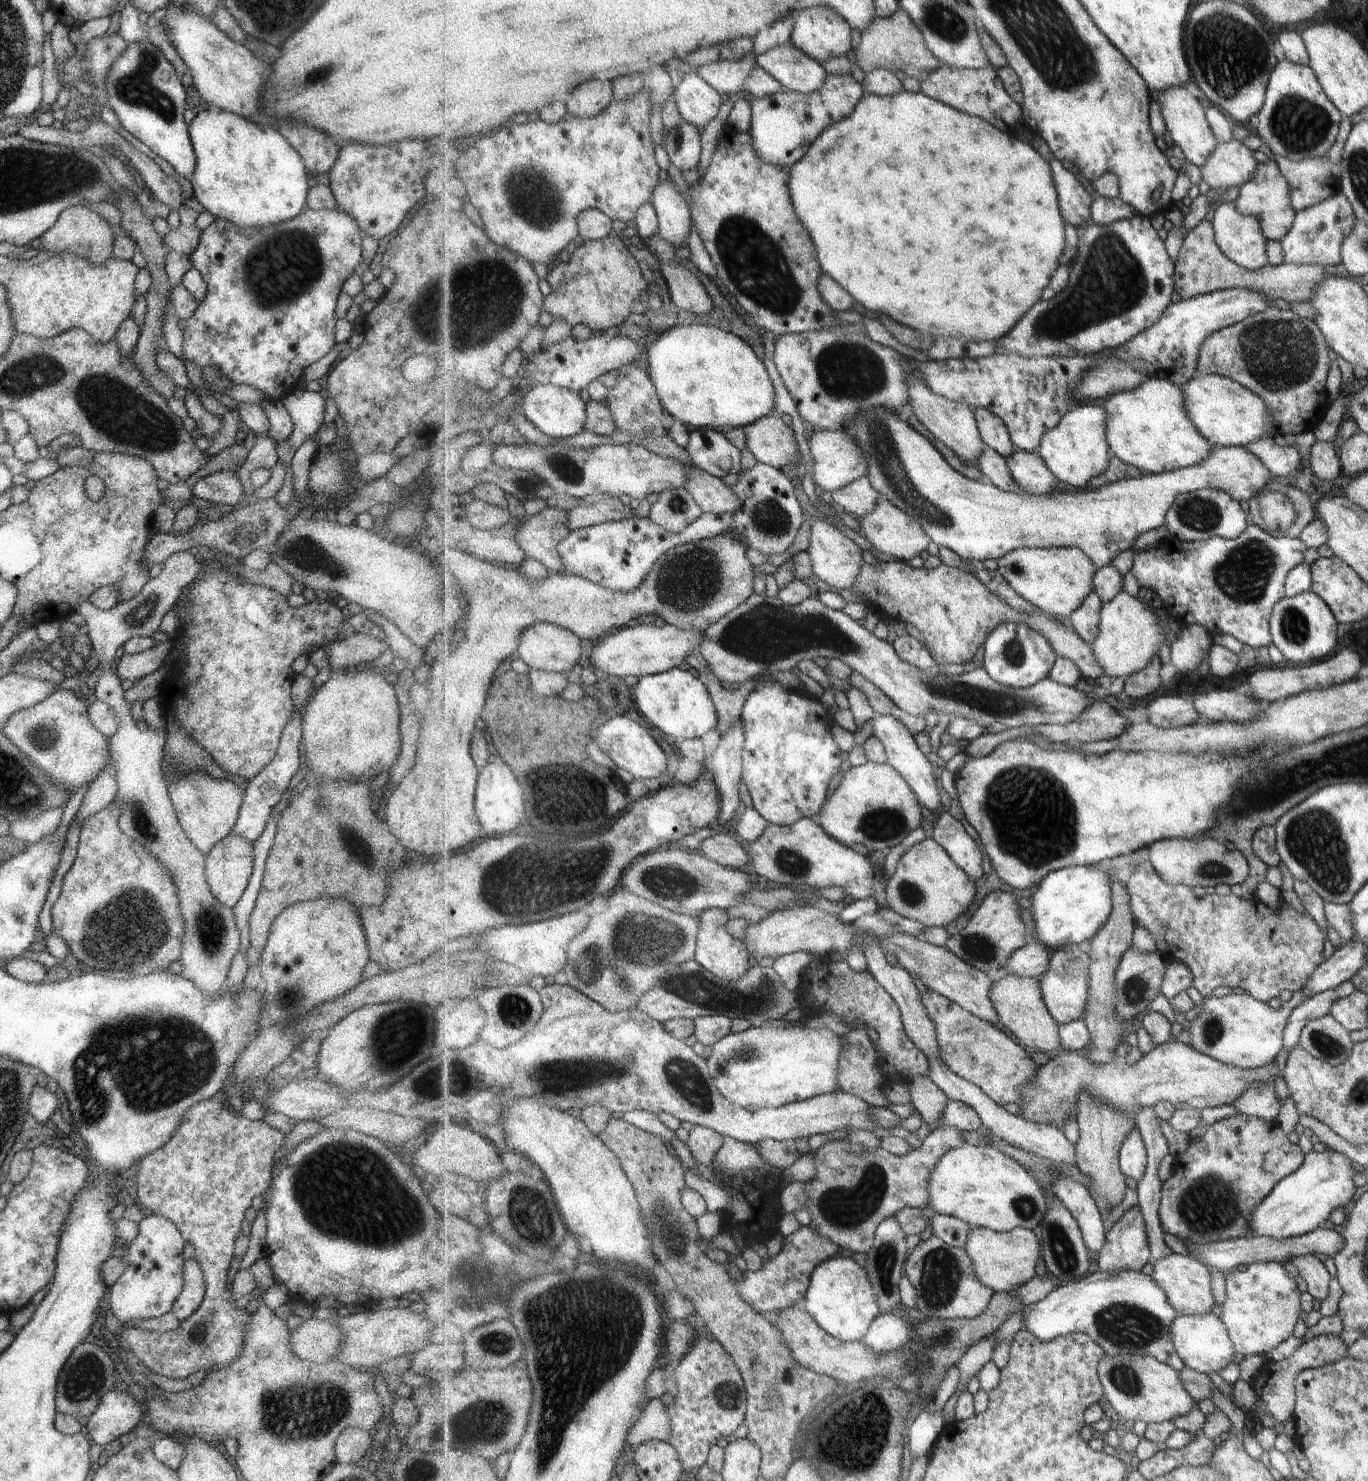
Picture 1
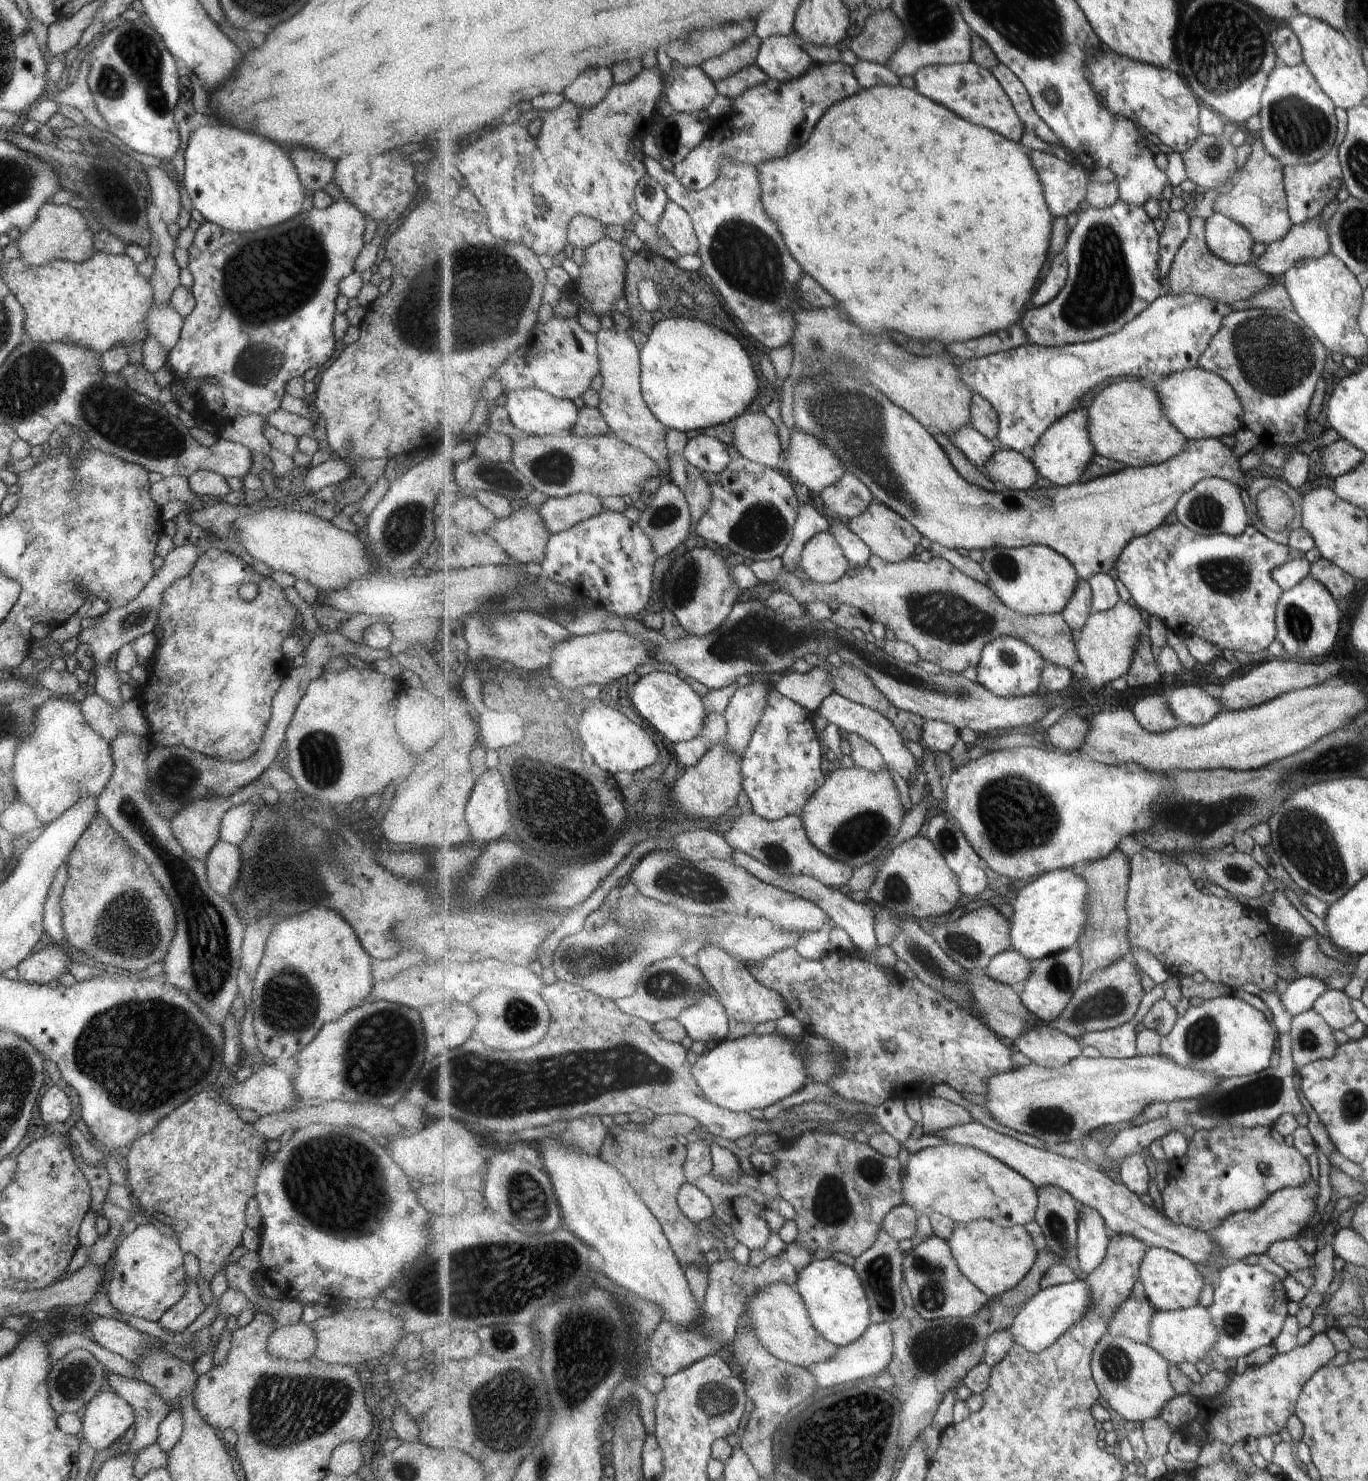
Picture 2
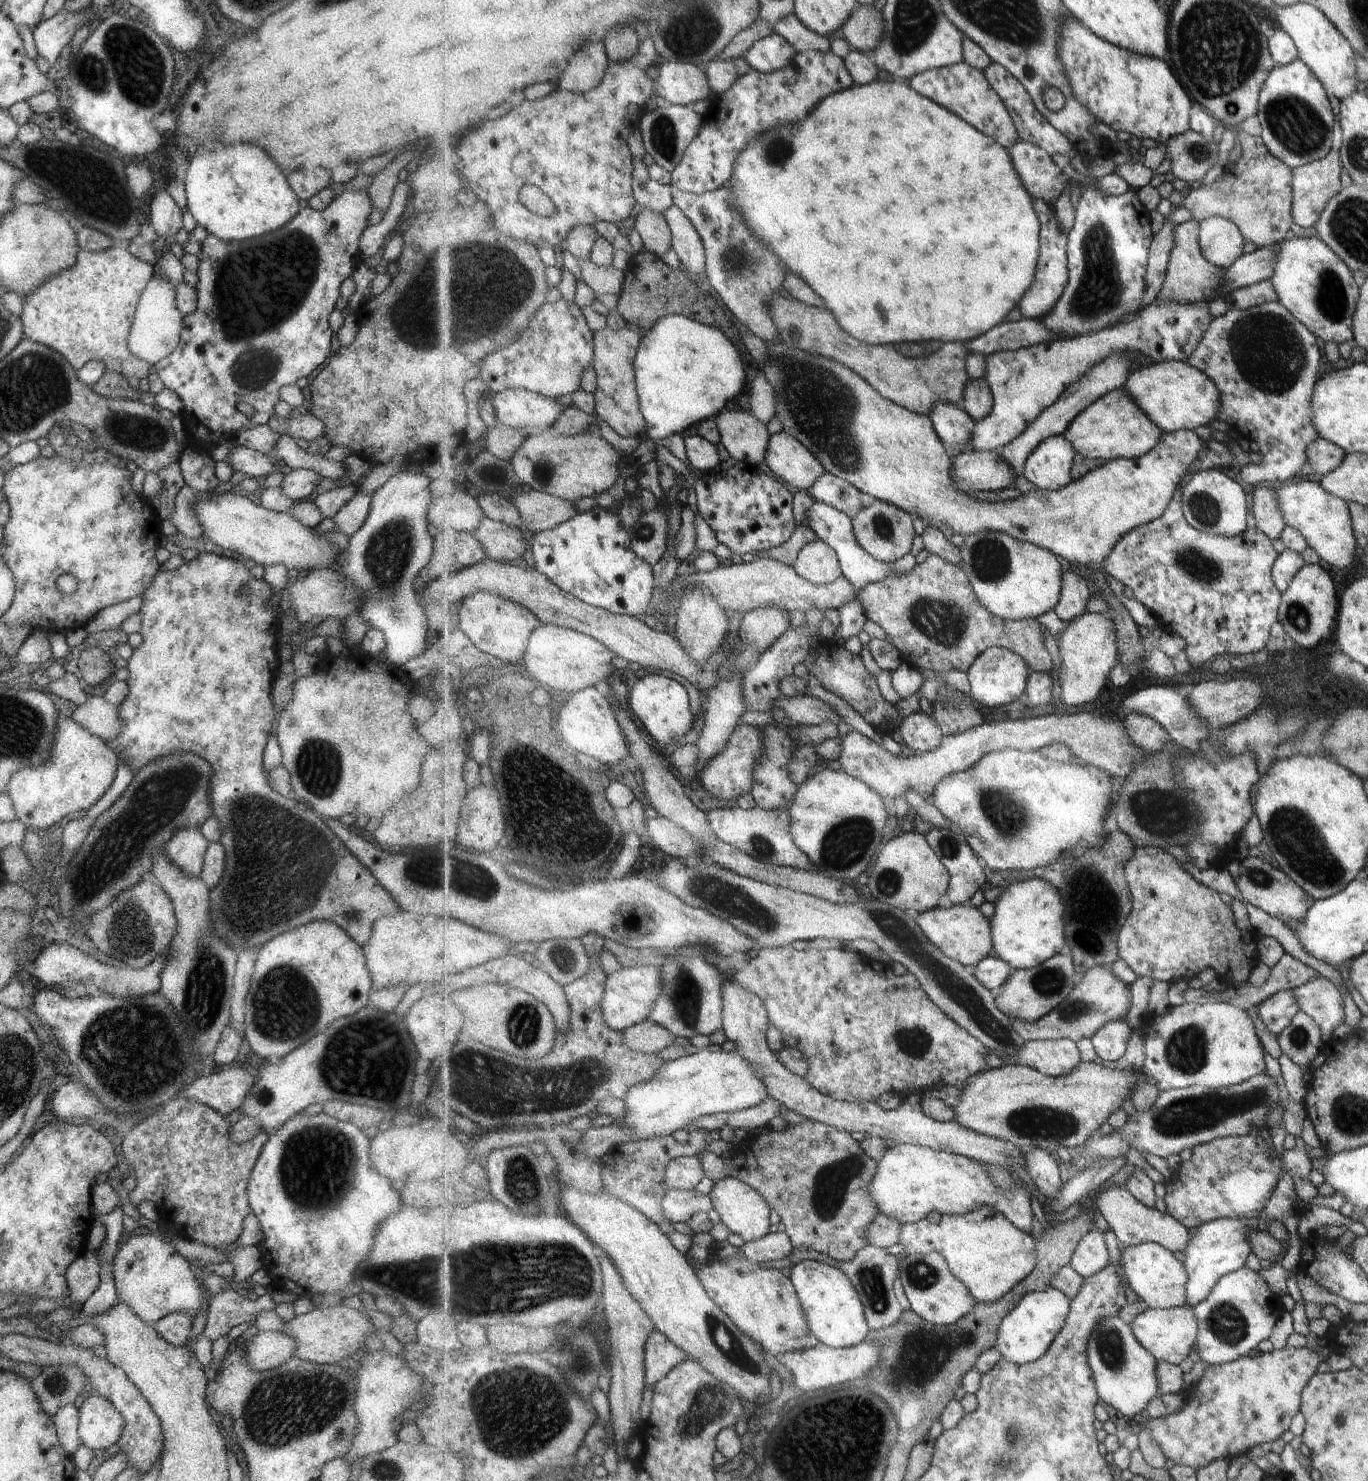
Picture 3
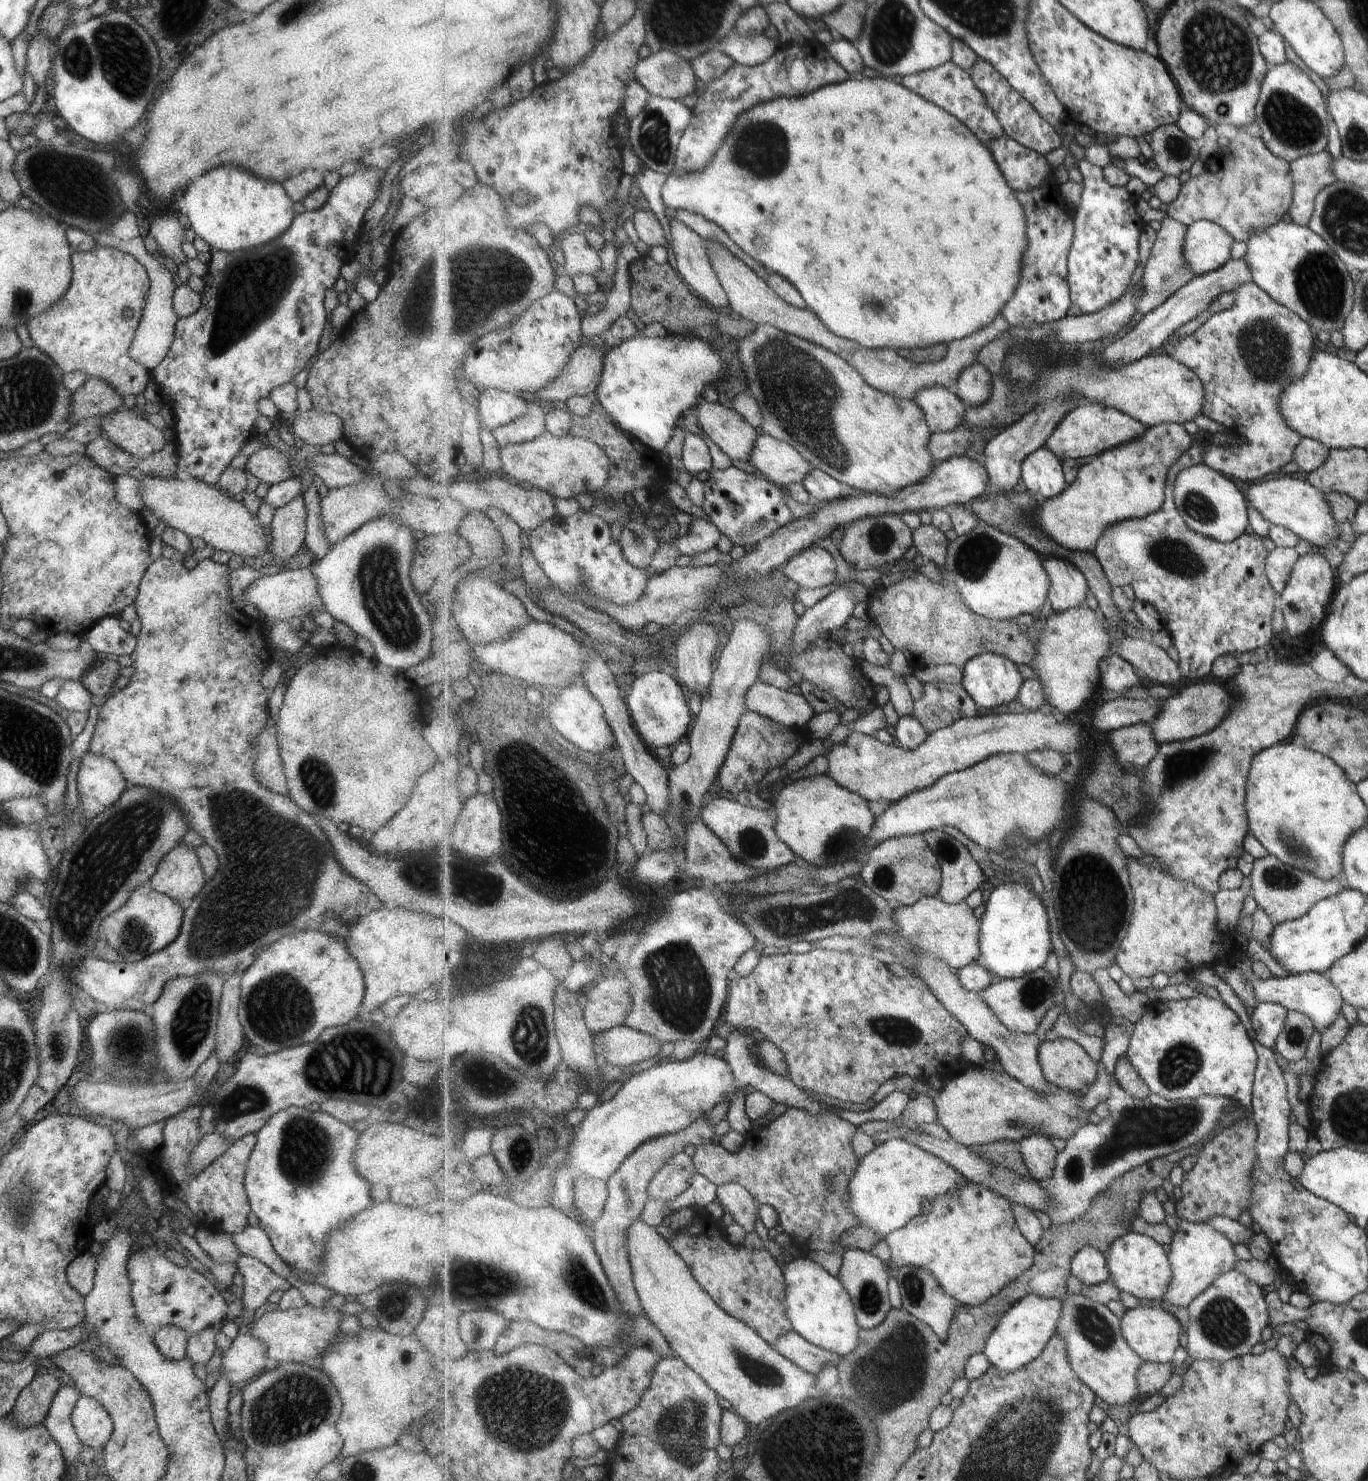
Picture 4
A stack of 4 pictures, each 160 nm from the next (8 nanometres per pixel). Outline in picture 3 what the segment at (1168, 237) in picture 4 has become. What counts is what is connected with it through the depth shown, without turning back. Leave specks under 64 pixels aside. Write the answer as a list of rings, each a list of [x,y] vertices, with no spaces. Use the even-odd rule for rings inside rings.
[[[1195,219],[1181,223],[1175,227],[1174,249],[1168,262],[1167,276],[1159,293],[1159,301],[1169,300],[1180,303],[1210,302],[1224,295],[1228,269],[1215,266],[1202,251],[1200,244],[1200,222]]]

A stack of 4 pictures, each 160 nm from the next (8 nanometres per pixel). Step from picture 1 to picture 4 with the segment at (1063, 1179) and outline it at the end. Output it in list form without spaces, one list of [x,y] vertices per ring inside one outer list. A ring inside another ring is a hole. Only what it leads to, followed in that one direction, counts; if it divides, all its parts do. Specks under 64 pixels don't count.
[[[1092,1245],[1084,1246],[1074,1256],[1072,1274],[1089,1286],[1106,1283],[1112,1275],[1103,1252]]]

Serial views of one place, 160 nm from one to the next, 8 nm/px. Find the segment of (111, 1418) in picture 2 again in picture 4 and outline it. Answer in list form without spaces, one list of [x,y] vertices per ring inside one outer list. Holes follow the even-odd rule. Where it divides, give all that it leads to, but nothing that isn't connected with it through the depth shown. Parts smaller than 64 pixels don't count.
[[[81,1394],[70,1414],[73,1430],[90,1452],[102,1447],[113,1430],[109,1413],[94,1398]]]

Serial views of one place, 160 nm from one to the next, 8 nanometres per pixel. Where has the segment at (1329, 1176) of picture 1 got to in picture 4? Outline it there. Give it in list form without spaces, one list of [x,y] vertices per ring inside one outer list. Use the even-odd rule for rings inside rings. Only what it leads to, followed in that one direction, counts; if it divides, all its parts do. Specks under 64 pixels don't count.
[[[1178,1219],[1178,1229],[1168,1252],[1174,1270],[1174,1282],[1171,1283],[1170,1291],[1166,1293],[1164,1300],[1183,1307],[1188,1307],[1222,1274],[1231,1272],[1238,1262],[1233,1253],[1232,1240],[1211,1223],[1190,1223]]]

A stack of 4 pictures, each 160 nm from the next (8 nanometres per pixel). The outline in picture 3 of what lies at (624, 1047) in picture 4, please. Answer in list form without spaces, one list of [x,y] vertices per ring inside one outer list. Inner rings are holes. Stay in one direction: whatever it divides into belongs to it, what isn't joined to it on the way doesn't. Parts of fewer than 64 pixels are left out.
[[[649,1019],[628,1028],[624,1033],[629,1046],[634,1051],[644,1053],[663,1052],[665,1048],[674,1046],[675,1038],[677,1038],[677,1035],[663,1027],[662,1024]]]

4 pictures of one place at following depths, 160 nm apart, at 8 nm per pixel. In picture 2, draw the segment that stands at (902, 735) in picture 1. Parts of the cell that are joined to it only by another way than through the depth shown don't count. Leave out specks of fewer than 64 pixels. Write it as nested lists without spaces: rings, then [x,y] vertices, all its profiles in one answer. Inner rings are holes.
[[[833,692],[823,701],[816,714],[825,718],[826,722],[831,722],[841,729],[841,732],[857,733],[859,736],[870,740],[884,754],[886,766],[895,770],[908,785],[917,780],[917,773],[920,771],[917,766],[917,758],[905,746],[905,739],[901,736],[901,733],[880,712],[854,703],[852,700],[841,696],[841,694]]]

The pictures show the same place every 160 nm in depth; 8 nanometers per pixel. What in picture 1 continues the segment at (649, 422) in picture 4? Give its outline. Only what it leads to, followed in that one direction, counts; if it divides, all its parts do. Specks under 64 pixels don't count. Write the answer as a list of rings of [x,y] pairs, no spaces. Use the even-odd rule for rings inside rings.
[[[676,326],[659,336],[647,351],[649,374],[667,413],[697,429],[747,427],[774,414],[775,385],[765,362],[757,358],[753,347],[735,333],[714,326]]]

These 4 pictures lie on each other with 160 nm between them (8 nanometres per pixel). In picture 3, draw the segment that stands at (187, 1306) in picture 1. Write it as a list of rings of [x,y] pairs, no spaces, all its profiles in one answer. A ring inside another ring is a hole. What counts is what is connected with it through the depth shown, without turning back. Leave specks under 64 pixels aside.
[[[183,1309],[162,1316],[151,1324],[155,1332],[169,1344],[181,1346],[189,1339],[192,1316]]]

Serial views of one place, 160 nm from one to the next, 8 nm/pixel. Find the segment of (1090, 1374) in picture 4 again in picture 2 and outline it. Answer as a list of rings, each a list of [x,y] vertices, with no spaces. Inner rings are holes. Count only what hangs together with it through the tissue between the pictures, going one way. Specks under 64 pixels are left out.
[[[1107,1333],[1099,1341],[1098,1346],[1095,1347],[1092,1371],[1102,1397],[1108,1402],[1110,1408],[1114,1409],[1125,1420],[1135,1420],[1135,1422],[1144,1423],[1146,1420],[1160,1417],[1163,1409],[1178,1394],[1170,1379],[1170,1365],[1171,1362],[1150,1344],[1146,1345],[1127,1337],[1114,1337]]]

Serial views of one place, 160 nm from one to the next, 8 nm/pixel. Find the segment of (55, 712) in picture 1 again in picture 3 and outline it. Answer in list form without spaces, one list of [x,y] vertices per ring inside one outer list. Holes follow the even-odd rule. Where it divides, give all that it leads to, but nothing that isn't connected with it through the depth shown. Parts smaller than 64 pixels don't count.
[[[59,716],[56,722],[50,757],[37,766],[23,765],[11,773],[7,794],[17,819],[29,828],[45,829],[57,825],[69,812],[87,810],[99,802],[113,782],[118,758],[101,737],[91,734],[70,717]]]

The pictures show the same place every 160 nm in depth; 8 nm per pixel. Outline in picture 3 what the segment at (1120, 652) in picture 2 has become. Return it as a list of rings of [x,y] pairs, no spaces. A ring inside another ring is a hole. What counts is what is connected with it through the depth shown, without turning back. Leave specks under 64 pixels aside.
[[[1088,611],[1069,622],[1057,641],[1061,666],[1067,669],[1060,700],[1071,706],[1097,700],[1107,684],[1107,678],[1110,678],[1111,671],[1120,664],[1115,621],[1108,614]]]

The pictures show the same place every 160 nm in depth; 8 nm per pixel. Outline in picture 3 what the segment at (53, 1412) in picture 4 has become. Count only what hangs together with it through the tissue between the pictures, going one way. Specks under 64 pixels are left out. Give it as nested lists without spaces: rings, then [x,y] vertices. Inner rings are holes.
[[[73,1404],[60,1406],[51,1417],[53,1421],[59,1444],[63,1450],[72,1458],[72,1452],[82,1444],[79,1438],[78,1410]]]

